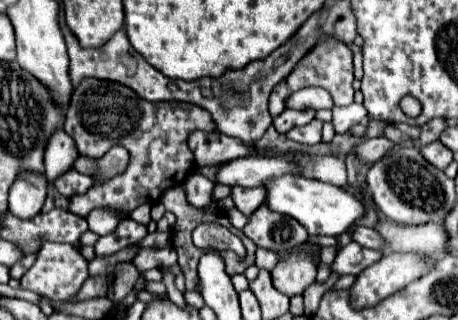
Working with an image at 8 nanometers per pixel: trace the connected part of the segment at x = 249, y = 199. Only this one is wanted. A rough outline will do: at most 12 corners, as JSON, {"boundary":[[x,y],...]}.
{"boundary":[[232,188],[234,206],[250,216],[266,198],[264,188]]}

